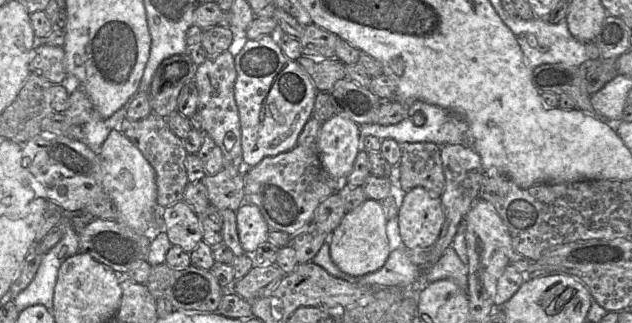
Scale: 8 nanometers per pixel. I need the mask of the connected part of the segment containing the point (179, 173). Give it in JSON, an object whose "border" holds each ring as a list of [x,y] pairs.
{"border":[[[153,112],[141,120],[125,118],[121,124],[121,132],[141,151],[153,167],[158,206],[166,208],[183,200],[184,190],[189,183],[185,168],[187,151],[183,146],[182,139],[171,131],[166,119]]]}

